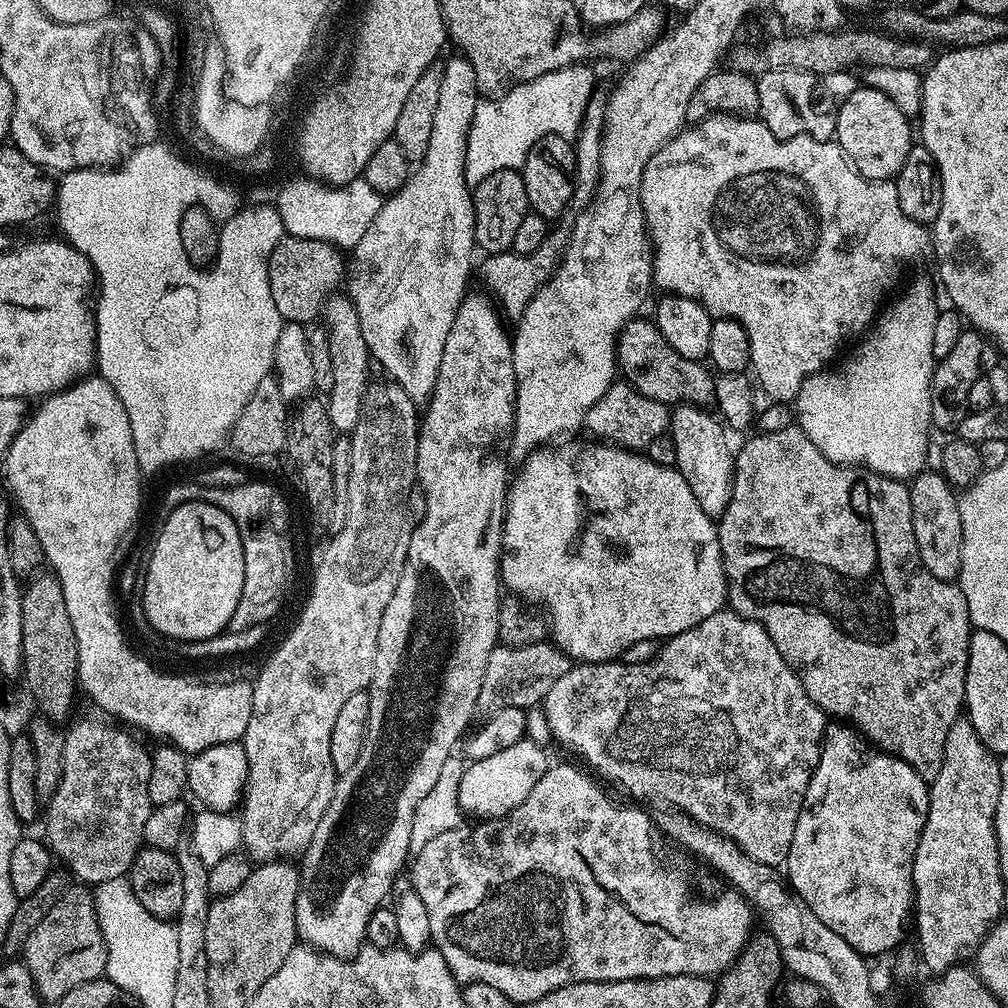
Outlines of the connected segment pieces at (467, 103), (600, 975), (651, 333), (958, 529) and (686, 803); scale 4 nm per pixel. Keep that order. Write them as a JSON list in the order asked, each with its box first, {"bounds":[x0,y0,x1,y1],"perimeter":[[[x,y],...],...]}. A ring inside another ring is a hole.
[{"bounds":[346,54,482,406],"perimeter":[[[453,54],[448,61],[443,61],[442,67],[444,74],[434,114],[434,130],[430,132],[430,146],[426,148],[424,159],[415,165],[402,190],[385,199],[370,224],[370,230],[362,236],[362,242],[351,249],[350,263],[346,268],[346,292],[358,310],[358,322],[362,322],[362,338],[368,347],[369,357],[375,363],[377,360],[392,375],[389,377],[402,386],[406,394],[410,394],[417,406],[427,405],[432,396],[450,326],[454,326],[458,306],[469,291],[468,279],[474,276],[472,252],[477,251],[473,189],[464,173],[464,163],[474,110],[482,97],[474,66],[470,66],[465,56]]]},{"bounds":[410,763,754,1006],"perimeter":[[[553,763],[544,771],[542,778],[538,778],[534,790],[530,790],[530,798],[526,798],[522,806],[510,810],[504,816],[497,816],[494,820],[472,822],[469,828],[461,826],[447,830],[446,833],[431,839],[422,851],[414,856],[411,861],[413,864],[410,879],[414,891],[422,898],[430,916],[431,943],[442,954],[442,958],[446,958],[446,966],[461,985],[486,982],[497,990],[502,990],[502,994],[506,994],[506,998],[510,998],[513,1005],[527,1006],[562,986],[578,982],[653,980],[663,976],[716,978],[740,959],[753,935],[754,908],[749,897],[731,886],[724,886],[721,892],[716,892],[713,896],[695,896],[687,874],[678,865],[656,856],[658,829],[653,817],[647,816],[643,807],[627,808],[626,805],[611,800],[595,784],[597,781],[592,780],[572,764]]]},{"bounds":[616,318,716,406],"perimeter":[[[633,318],[624,325],[616,342],[618,372],[627,383],[643,396],[669,406],[698,404],[708,406],[716,398],[716,376],[699,360],[682,358],[674,346],[662,338],[658,326],[651,320]]]},{"bounds":[908,470,962,581],"perimeter":[[[925,470],[919,476],[911,477],[908,493],[914,522],[914,542],[918,542],[922,566],[926,566],[934,578],[959,581],[962,566],[962,518],[957,493],[939,470]]]},{"bounds":[548,610,826,866],"perimeter":[[[721,610],[710,614],[706,622],[698,622],[698,626],[665,639],[662,644],[662,658],[651,660],[649,664],[577,663],[566,674],[562,674],[558,682],[554,682],[548,706],[551,723],[556,726],[558,723],[562,724],[562,731],[559,728],[553,729],[553,741],[556,744],[569,744],[597,772],[597,777],[605,776],[610,783],[617,784],[624,792],[629,792],[636,799],[633,801],[643,802],[645,805],[658,804],[656,806],[667,806],[669,809],[685,812],[702,826],[733,839],[741,850],[758,862],[779,866],[787,861],[790,842],[794,842],[794,826],[798,822],[806,786],[810,786],[810,778],[818,766],[824,742],[826,714],[806,694],[796,671],[789,666],[786,658],[782,658],[782,654],[778,654],[778,646],[774,646],[770,634],[766,634],[766,630],[758,622],[748,620],[731,610]]]}]

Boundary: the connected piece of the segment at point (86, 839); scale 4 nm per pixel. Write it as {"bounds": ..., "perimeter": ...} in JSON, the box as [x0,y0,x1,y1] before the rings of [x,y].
{"bounds":[43,720,153,886],"perimeter":[[[80,720],[72,729],[64,732],[62,782],[58,782],[58,790],[54,790],[52,797],[47,800],[46,815],[43,817],[48,848],[59,859],[60,856],[64,859],[63,867],[72,876],[76,875],[80,879],[77,881],[84,886],[110,882],[110,878],[118,878],[127,873],[142,847],[146,818],[153,810],[148,797],[152,769],[149,749],[131,740],[124,733],[127,731],[123,727],[108,724],[99,724],[96,720]]]}

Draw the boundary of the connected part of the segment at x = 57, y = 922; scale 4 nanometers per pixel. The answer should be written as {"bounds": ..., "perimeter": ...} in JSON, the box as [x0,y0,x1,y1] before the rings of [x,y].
{"bounds":[22,887,108,1002],"perimeter":[[[75,887],[61,894],[61,900],[30,934],[22,949],[22,963],[30,970],[44,1002],[58,1002],[70,990],[105,975],[108,951],[98,926],[96,897],[87,887]]]}

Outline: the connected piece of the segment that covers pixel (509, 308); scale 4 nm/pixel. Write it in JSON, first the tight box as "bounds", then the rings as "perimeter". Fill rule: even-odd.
{"bounds":[478,231,569,318],"perimeter":[[[549,231],[546,242],[534,254],[518,254],[514,251],[493,252],[485,255],[484,265],[479,265],[478,280],[484,283],[483,291],[498,305],[499,311],[505,317],[513,316],[519,318],[523,316],[526,306],[536,297],[536,291],[543,288],[551,280],[552,275],[563,256],[565,248],[568,247],[569,233]]]}

